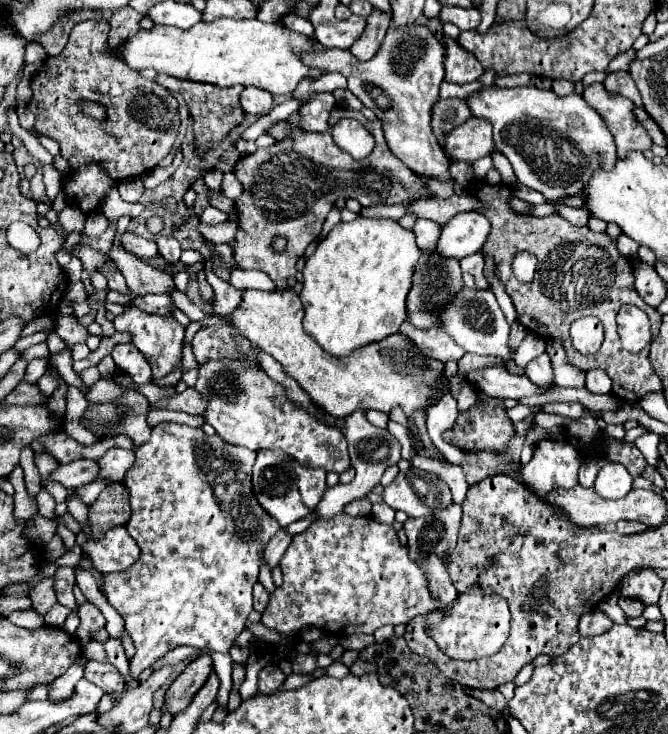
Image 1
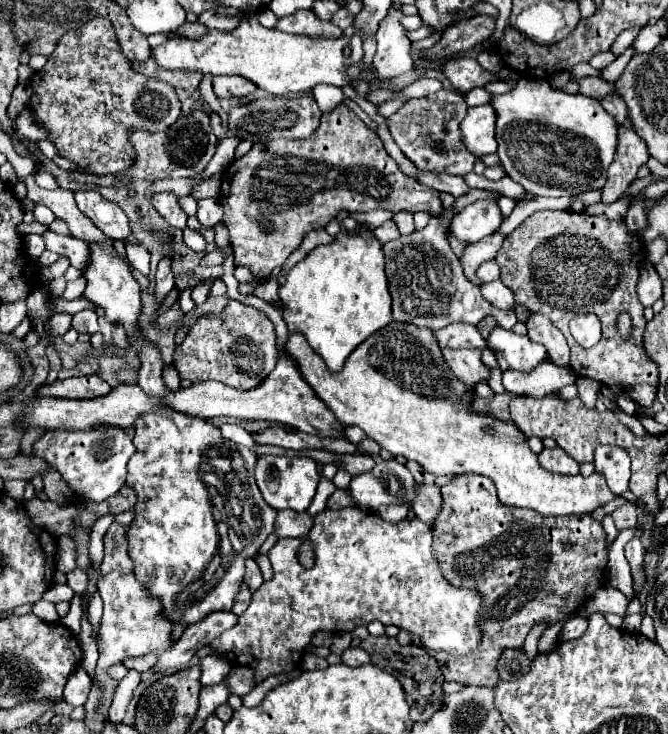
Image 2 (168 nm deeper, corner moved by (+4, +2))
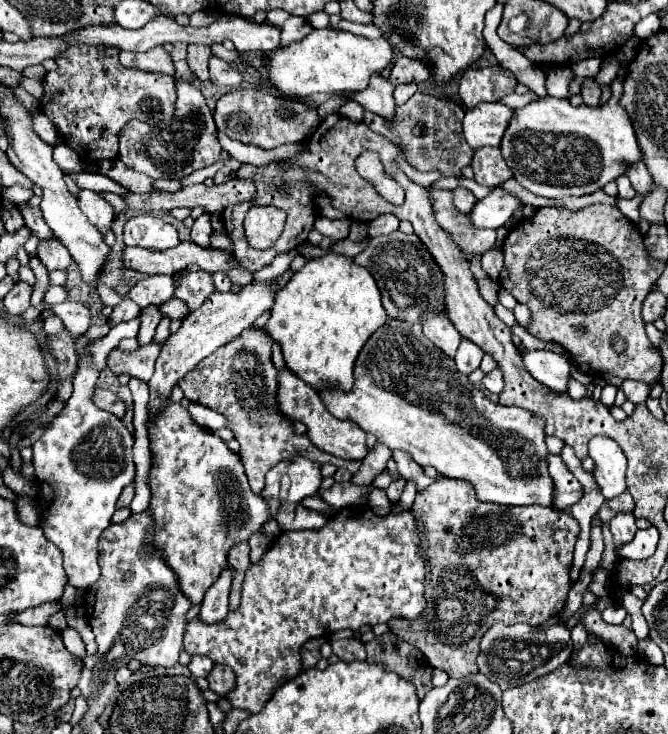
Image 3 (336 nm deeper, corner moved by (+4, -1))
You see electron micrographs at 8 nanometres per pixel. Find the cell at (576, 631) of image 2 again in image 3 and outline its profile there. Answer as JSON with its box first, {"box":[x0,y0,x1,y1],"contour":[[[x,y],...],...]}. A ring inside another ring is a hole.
{"box":[476,622,572,690],"contour":[[[496,622],[480,638],[480,656],[476,658],[476,662],[478,670],[484,676],[488,676],[488,680],[498,684],[502,690],[508,690],[520,684],[528,684],[556,670],[570,658],[570,652],[572,652],[570,630],[564,624],[556,624],[550,628],[534,628],[528,624],[508,626]]]}

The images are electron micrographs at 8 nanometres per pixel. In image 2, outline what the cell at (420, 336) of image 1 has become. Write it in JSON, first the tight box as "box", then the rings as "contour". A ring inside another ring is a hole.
{"box":[434,323,484,349],"contour":[[[456,323],[456,325],[448,325],[444,329],[434,331],[436,343],[444,349],[472,349],[472,347],[482,347],[484,349],[484,337],[480,335],[480,331],[472,325],[466,323]]]}

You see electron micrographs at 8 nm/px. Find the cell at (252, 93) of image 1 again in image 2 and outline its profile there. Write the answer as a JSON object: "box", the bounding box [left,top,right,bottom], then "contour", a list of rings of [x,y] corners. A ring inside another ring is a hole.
{"box":[212,77,258,99],"contour":[[[214,77],[212,85],[214,85],[214,93],[222,99],[250,97],[258,91],[258,87],[244,77]]]}

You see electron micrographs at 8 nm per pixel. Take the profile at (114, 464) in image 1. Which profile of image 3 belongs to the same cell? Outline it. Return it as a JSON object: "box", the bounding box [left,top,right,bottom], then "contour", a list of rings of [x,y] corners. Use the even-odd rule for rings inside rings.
{"box":[32,336,134,590],"contour":[[[78,336],[74,344],[78,354],[74,392],[62,412],[32,444],[32,466],[42,500],[40,528],[60,548],[68,582],[78,590],[86,590],[100,578],[98,538],[112,524],[122,488],[134,480],[134,436],[114,414],[96,408],[92,402],[98,380],[98,368],[86,352],[92,340]]]}

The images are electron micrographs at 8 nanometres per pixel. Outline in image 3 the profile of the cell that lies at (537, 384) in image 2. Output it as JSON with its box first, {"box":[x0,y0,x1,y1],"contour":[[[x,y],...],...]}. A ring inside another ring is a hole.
{"box":[482,368,504,394],"contour":[[[494,368],[492,372],[488,372],[482,380],[482,384],[486,386],[486,390],[490,390],[492,394],[500,394],[504,388],[504,376],[500,372],[500,368]]]}

